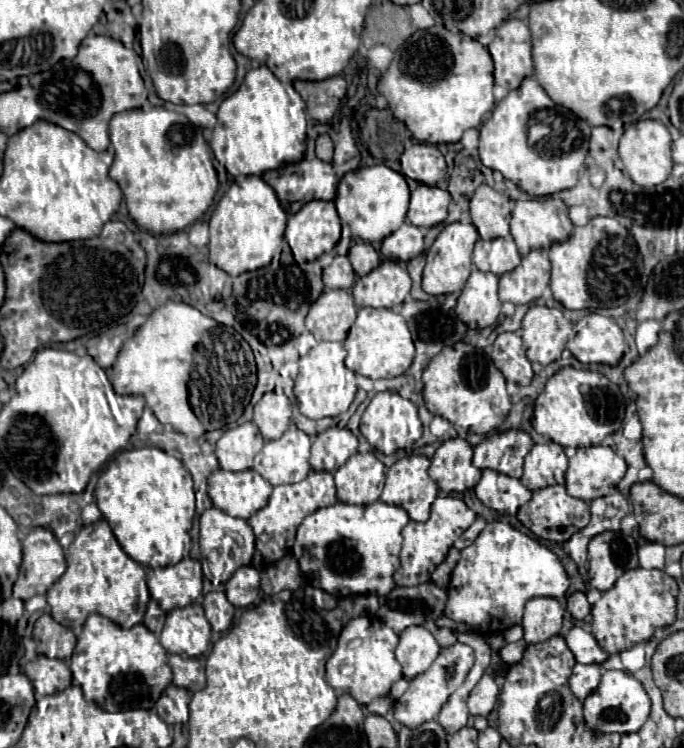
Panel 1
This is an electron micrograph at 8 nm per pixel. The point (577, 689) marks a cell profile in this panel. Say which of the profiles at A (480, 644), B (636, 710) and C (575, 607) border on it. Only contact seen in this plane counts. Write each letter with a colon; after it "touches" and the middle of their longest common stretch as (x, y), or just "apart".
A: apart
B: touches (595, 688)
C: apart

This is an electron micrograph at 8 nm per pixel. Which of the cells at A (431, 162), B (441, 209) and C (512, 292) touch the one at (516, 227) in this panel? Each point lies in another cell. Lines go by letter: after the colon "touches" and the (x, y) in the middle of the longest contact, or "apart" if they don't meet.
A: apart
B: apart
C: touches (534, 249)

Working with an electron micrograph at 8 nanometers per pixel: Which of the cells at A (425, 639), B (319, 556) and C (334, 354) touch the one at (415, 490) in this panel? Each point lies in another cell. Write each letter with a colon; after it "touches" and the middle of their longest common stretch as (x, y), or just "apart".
A: apart
B: touches (399, 507)
C: apart

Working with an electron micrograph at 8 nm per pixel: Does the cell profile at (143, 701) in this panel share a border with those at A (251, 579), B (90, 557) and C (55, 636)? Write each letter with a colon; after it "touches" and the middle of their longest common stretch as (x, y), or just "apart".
A: apart
B: touches (109, 619)
C: touches (73, 648)

